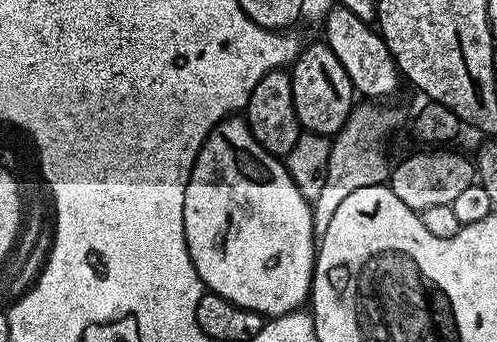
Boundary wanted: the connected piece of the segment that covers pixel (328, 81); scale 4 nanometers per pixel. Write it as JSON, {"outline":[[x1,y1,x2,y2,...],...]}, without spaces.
{"outline":[[324,41,313,43,310,47,302,46,291,64,291,74,295,113,302,128,311,135,336,136,355,106,351,77,347,77,347,69,343,69,339,57,331,53,329,44]]}

